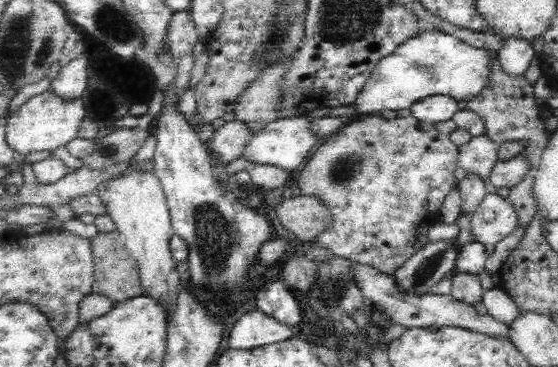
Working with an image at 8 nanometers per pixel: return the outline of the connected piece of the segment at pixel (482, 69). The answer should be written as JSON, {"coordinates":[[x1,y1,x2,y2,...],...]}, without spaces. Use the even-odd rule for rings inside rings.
{"coordinates":[[441,30,419,32,415,38,401,44,393,54,379,60,371,80,355,102,357,114,377,116,381,110,411,110,415,102,429,96,451,96,455,102,475,98,487,84,489,56,487,50,471,48,455,36]]}

